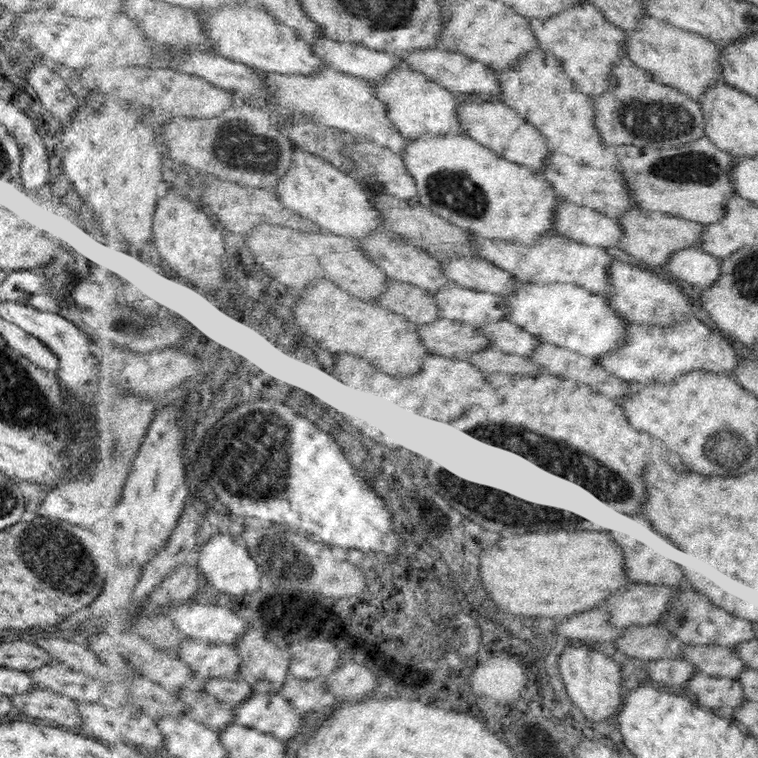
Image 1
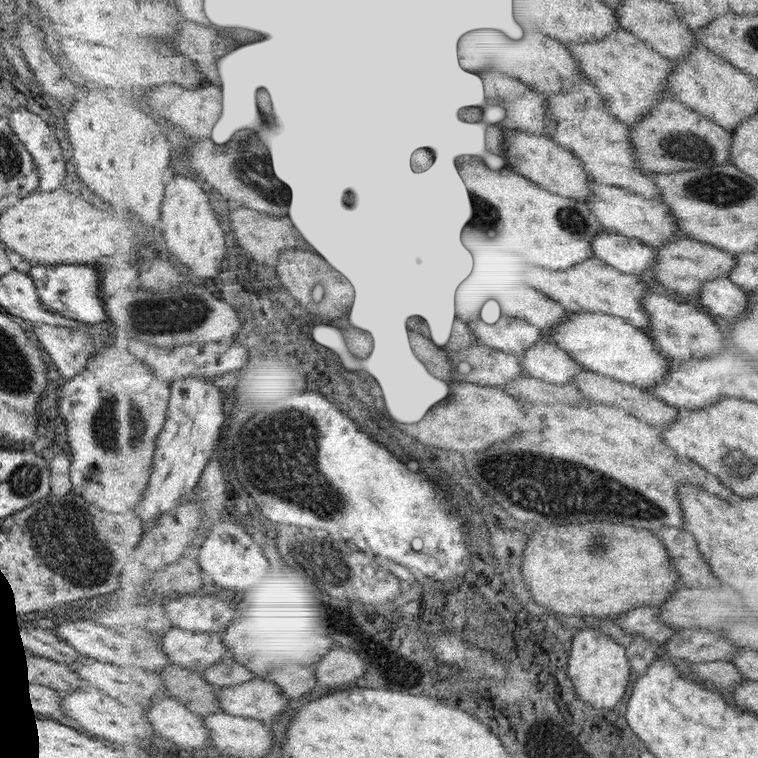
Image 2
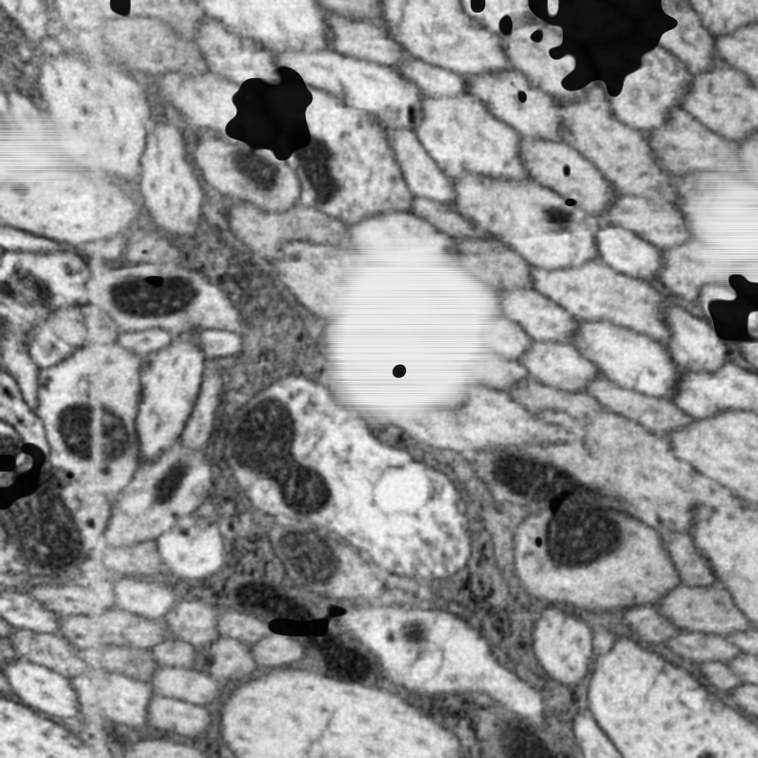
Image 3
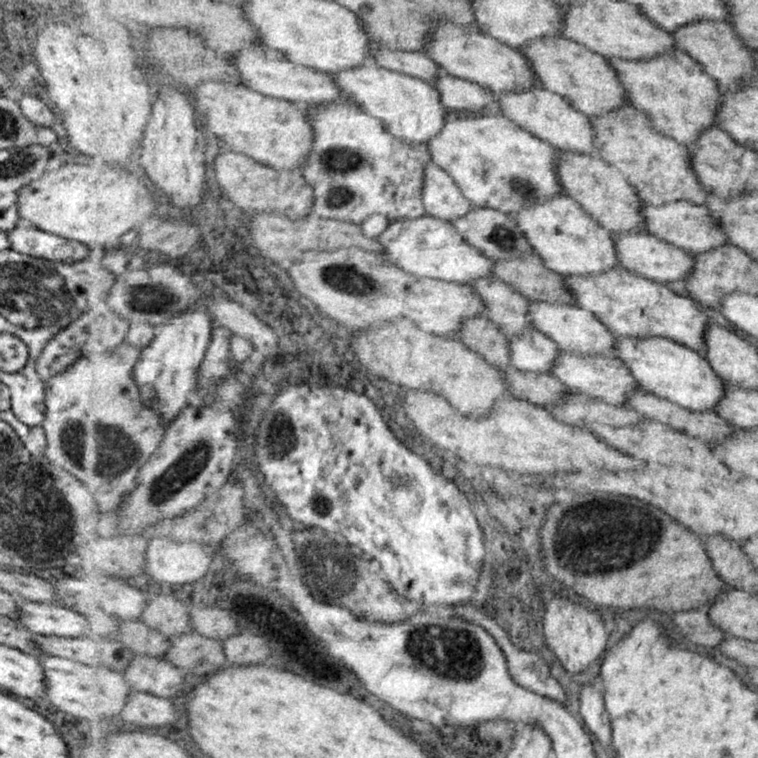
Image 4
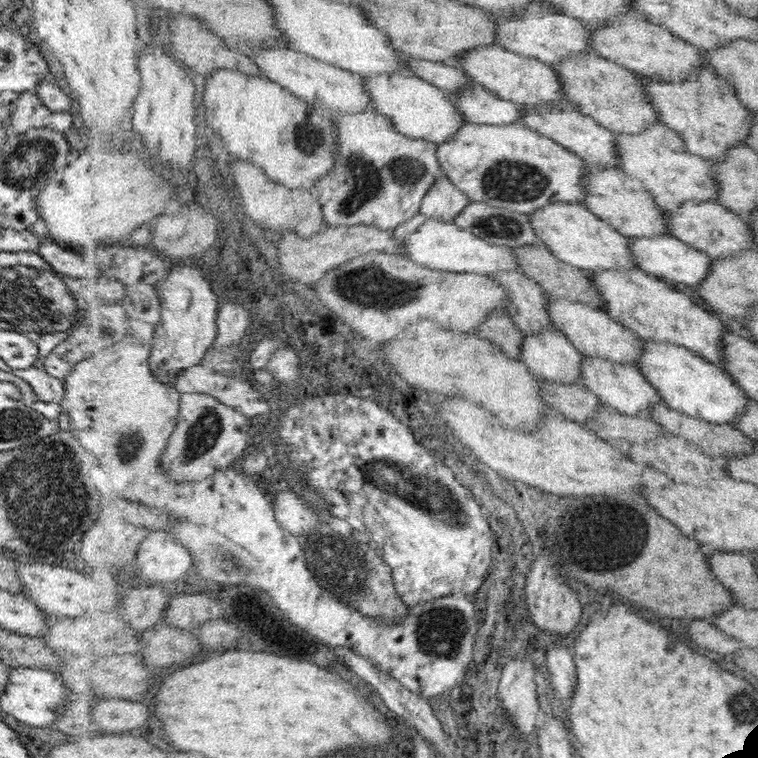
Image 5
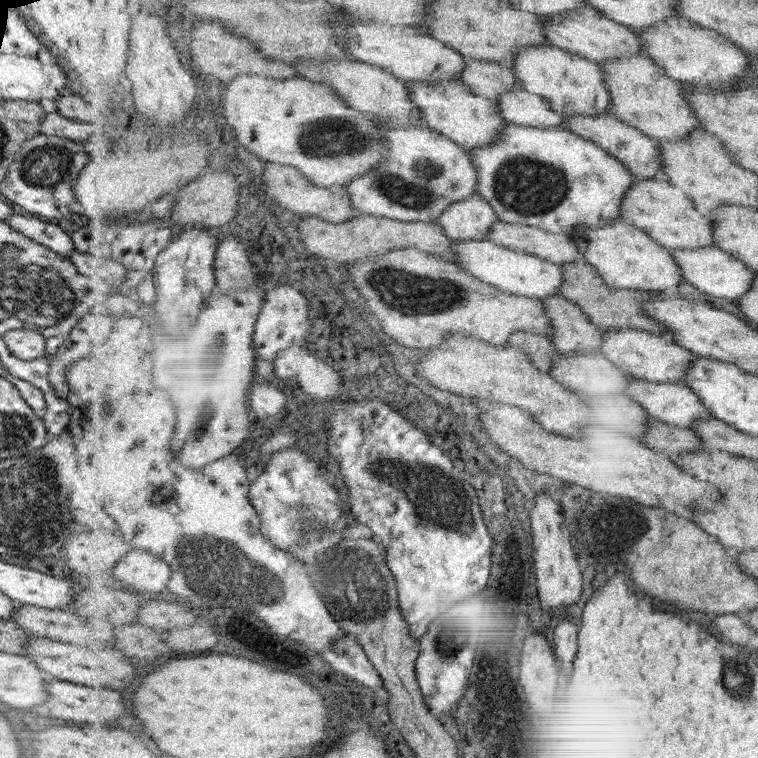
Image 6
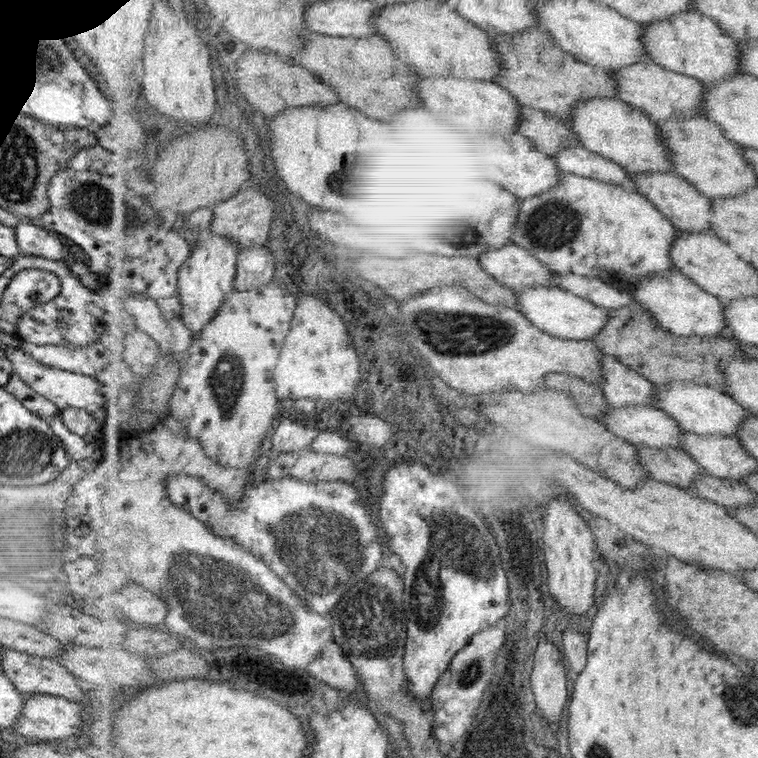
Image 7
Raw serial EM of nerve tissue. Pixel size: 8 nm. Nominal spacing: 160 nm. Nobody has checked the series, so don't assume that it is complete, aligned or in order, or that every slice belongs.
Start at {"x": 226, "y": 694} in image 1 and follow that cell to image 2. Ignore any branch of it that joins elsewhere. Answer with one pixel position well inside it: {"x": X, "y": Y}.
{"x": 227, "y": 672}

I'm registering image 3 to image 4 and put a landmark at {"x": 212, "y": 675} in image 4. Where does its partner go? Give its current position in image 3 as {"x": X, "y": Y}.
{"x": 218, "y": 675}

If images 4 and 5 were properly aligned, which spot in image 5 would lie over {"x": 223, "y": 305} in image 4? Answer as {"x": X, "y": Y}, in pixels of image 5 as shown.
{"x": 228, "y": 322}

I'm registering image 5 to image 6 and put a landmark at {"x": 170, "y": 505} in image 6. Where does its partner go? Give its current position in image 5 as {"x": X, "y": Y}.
{"x": 178, "y": 494}

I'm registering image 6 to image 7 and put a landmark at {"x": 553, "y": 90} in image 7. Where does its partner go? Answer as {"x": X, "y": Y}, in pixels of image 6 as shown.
{"x": 529, "y": 51}

